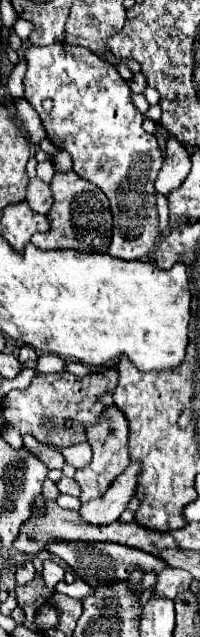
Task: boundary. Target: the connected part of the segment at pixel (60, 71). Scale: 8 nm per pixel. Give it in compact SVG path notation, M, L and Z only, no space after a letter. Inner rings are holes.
M64 42L46 45L46 47L30 45L26 49L26 59L28 59L28 69L24 77L24 97L40 113L40 119L48 133L50 143L62 151L68 151L74 161L74 171L82 179L98 185L110 199L114 229L112 229L112 243L108 247L108 253L112 257L120 257L128 261L146 257L158 239L158 211L156 211L154 181L164 163L164 153L158 145L156 135L144 131L142 113L132 103L132 91L128 83L120 77L114 65L104 63L100 57L92 55L92 51L82 46ZM44 99L54 101L54 107L50 113L42 109Z

